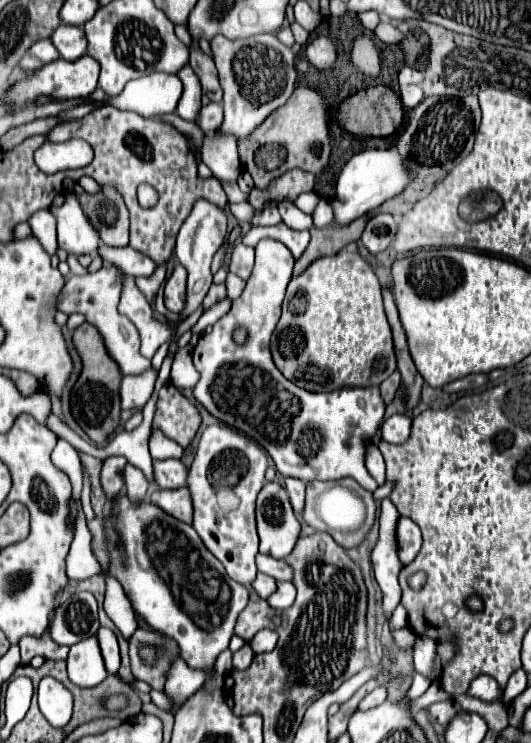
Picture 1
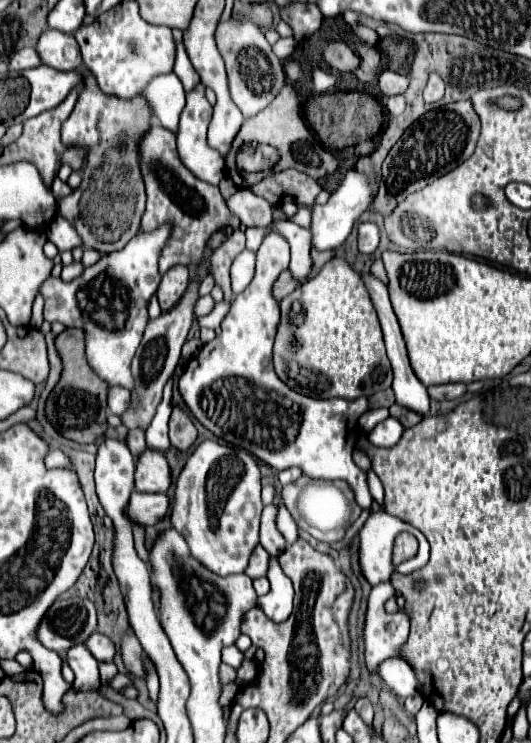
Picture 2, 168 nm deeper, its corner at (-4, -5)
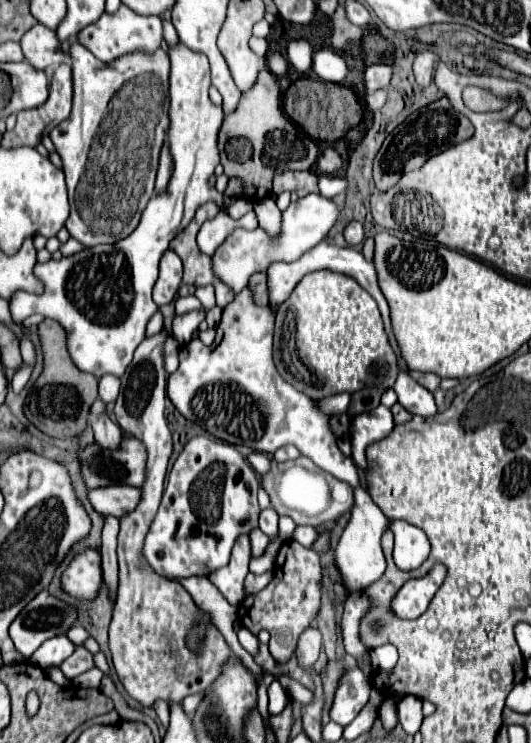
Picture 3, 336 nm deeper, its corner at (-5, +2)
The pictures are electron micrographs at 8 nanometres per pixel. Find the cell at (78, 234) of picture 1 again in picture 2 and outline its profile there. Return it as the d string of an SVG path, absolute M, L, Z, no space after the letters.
M60 216L54 218L54 222L46 230L46 236L48 236L50 242L54 242L58 246L60 252L72 250L74 246L80 246L80 238L78 238L76 230L72 230L72 224L66 218L60 218Z

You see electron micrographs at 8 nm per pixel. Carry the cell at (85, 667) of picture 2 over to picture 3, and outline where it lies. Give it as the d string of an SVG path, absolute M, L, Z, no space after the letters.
M53 637L49 639L49 643L43 643L31 657L31 661L35 665L39 665L41 669L45 669L47 665L61 665L67 657L71 657L75 651L75 645L65 637Z

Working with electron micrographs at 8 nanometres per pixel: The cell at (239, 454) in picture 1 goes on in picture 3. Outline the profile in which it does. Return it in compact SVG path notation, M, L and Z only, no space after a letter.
M205 435L193 437L169 473L159 511L145 537L143 555L163 577L207 575L229 563L237 535L257 529L259 477L229 443Z

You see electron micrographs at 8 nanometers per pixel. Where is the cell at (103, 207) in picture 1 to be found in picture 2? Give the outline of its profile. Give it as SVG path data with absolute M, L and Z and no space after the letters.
M82 70L82 90L70 118L62 124L62 142L78 146L84 154L82 182L72 194L58 200L58 214L78 232L82 246L102 254L120 250L138 230L146 206L146 190L140 174L140 142L150 130L152 108L144 98L118 98L104 94L90 70Z

